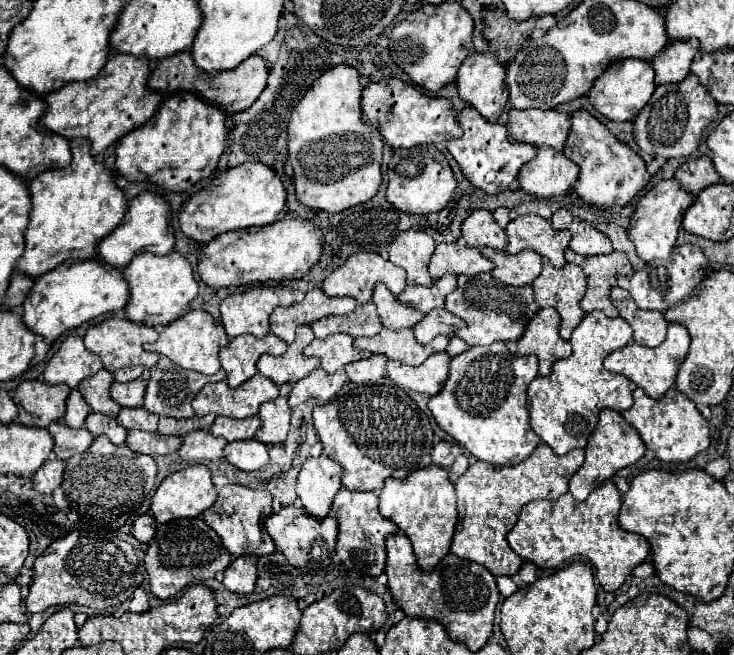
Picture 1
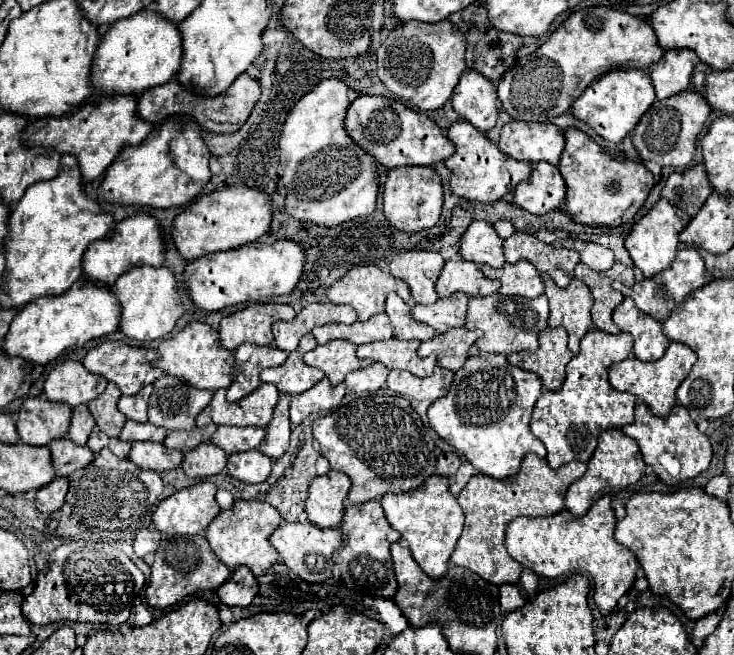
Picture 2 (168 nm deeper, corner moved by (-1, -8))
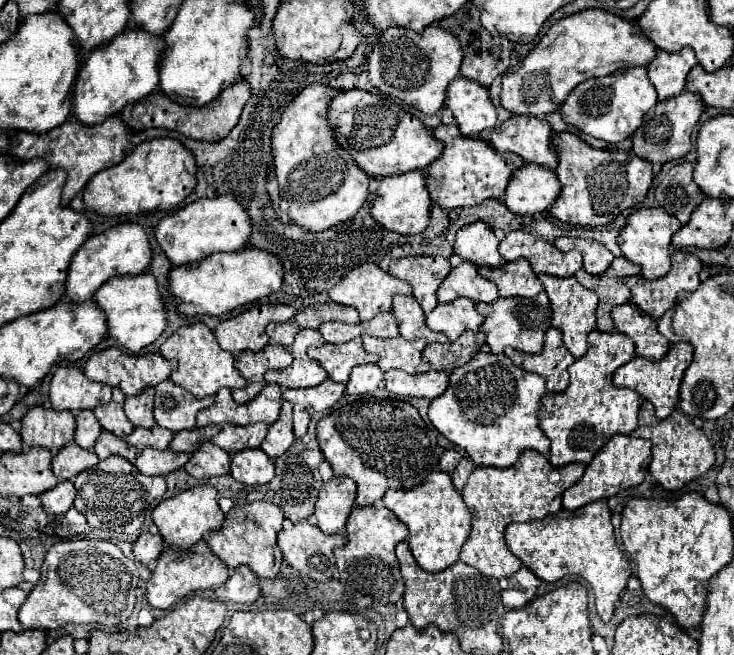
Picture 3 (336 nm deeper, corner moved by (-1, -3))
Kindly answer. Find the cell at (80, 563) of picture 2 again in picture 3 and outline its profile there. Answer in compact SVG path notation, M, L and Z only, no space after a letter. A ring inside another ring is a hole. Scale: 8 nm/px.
M59 541L45 555L41 579L19 609L19 623L23 629L43 631L59 629L67 623L101 623L113 627L131 617L137 587L139 573L135 561L125 557L111 541Z

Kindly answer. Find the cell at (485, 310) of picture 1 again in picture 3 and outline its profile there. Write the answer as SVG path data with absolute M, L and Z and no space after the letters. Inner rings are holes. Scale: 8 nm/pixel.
M545 291L535 297L499 297L493 303L477 303L477 311L485 317L479 327L487 335L487 345L493 353L501 353L505 347L519 349L523 353L539 353L543 349L543 335L551 327L551 305Z

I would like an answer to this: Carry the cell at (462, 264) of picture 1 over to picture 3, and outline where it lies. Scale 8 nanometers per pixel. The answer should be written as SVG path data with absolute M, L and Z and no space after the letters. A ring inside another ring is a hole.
M463 261L457 267L453 267L449 275L443 279L443 283L439 285L437 297L439 297L439 303L449 303L457 297L469 297L473 301L491 303L499 295L497 295L497 285L493 285L491 281L483 279L477 273L477 265Z

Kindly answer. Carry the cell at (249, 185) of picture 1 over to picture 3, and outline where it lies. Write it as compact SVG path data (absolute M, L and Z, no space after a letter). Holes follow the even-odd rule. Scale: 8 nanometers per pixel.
M215 195L215 197L197 199L173 211L171 215L163 217L155 229L155 237L161 249L171 259L171 263L177 267L183 263L201 261L217 251L243 249L249 241L251 229L253 229L253 221L247 209L233 195Z

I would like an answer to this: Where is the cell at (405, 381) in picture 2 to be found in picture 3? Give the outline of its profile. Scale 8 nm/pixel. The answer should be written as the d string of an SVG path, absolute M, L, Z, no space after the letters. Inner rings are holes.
M391 369L385 373L385 387L399 397L427 397L435 399L445 393L449 385L449 375L445 371L427 371L423 375L409 375L401 369Z

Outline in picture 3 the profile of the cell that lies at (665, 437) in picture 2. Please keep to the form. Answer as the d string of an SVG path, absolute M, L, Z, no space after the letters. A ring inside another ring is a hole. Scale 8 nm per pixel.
M643 401L639 409L639 427L631 435L649 439L653 443L649 473L659 481L663 489L681 489L685 483L707 473L715 463L715 451L711 441L679 409L675 409L667 419L657 419L653 405L649 401Z

